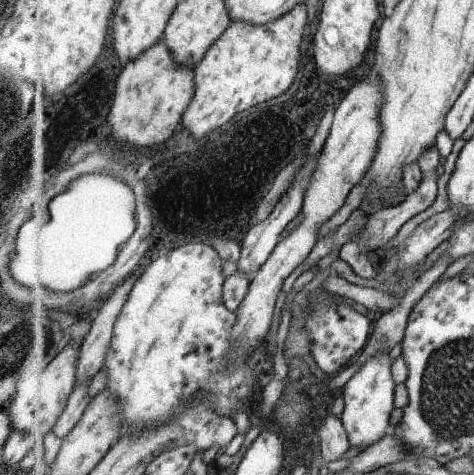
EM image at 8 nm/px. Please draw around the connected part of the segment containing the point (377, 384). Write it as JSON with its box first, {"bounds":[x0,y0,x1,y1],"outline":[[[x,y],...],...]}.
{"bounds":[342,352,396,451],"outline":[[[381,352],[377,356],[373,356],[369,362],[365,362],[365,366],[361,366],[355,374],[348,380],[344,386],[342,398],[346,404],[342,413],[342,422],[349,434],[351,446],[356,446],[360,451],[377,444],[381,438],[385,438],[392,431],[391,414],[396,408],[396,379],[393,378],[393,365],[389,360],[389,352]]]}

